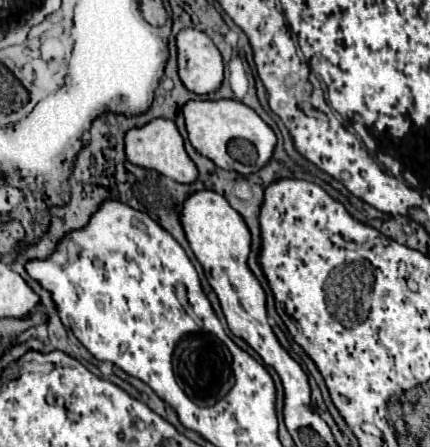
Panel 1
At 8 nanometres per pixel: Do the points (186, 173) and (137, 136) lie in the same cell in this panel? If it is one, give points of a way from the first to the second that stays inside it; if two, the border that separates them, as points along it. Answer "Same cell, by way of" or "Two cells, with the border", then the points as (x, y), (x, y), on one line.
Same cell, by way of (146, 140)

